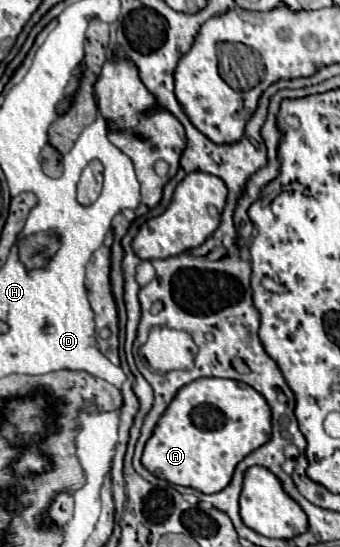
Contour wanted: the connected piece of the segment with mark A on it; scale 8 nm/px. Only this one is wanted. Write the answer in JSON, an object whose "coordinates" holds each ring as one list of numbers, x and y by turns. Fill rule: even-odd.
{"coordinates":[[203,377,185,385,171,401,141,461,147,471,173,485,217,493,229,485,235,467,269,439,271,409,261,393,233,379]]}

